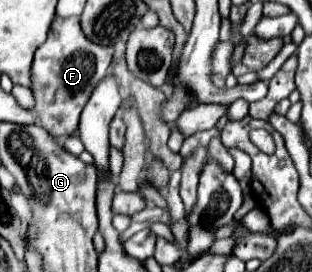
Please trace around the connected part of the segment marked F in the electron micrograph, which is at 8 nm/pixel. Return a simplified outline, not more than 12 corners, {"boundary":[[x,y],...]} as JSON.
{"boundary":[[78,17],[52,21],[30,69],[34,111],[52,137],[78,133],[112,47]]}

